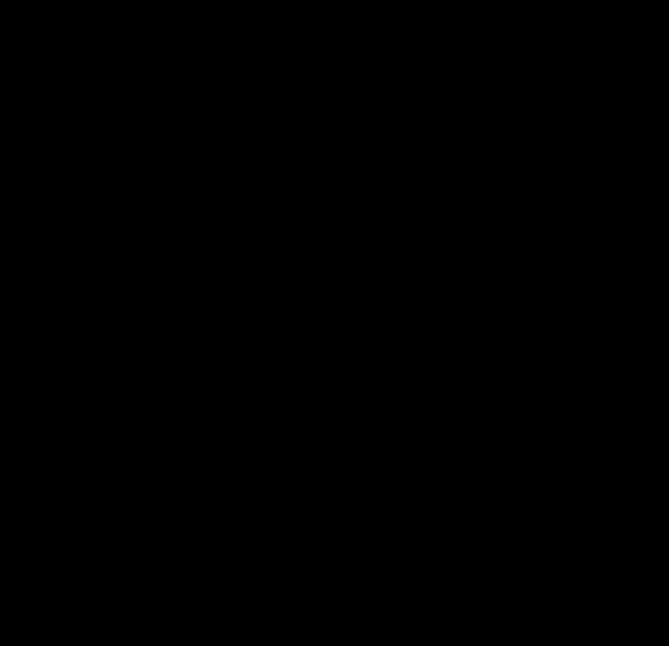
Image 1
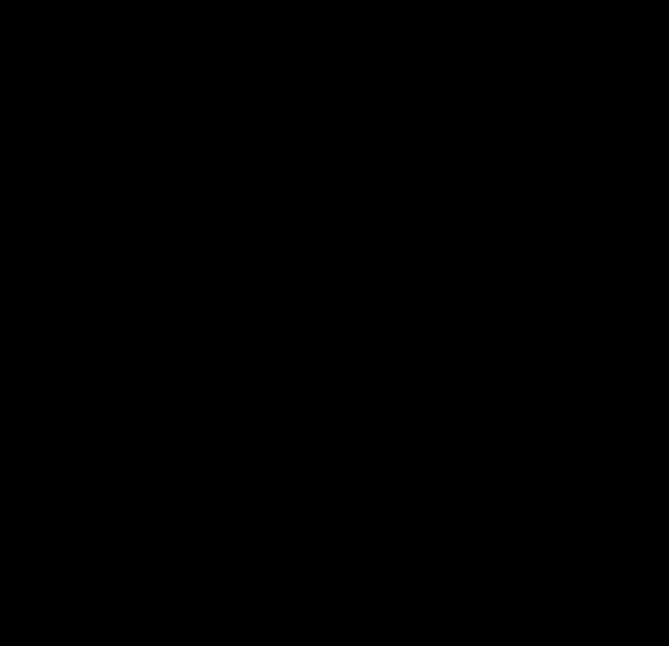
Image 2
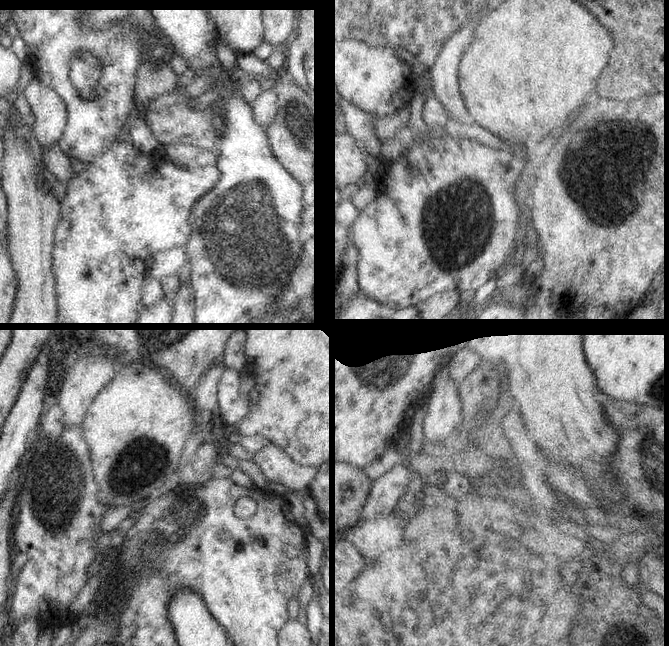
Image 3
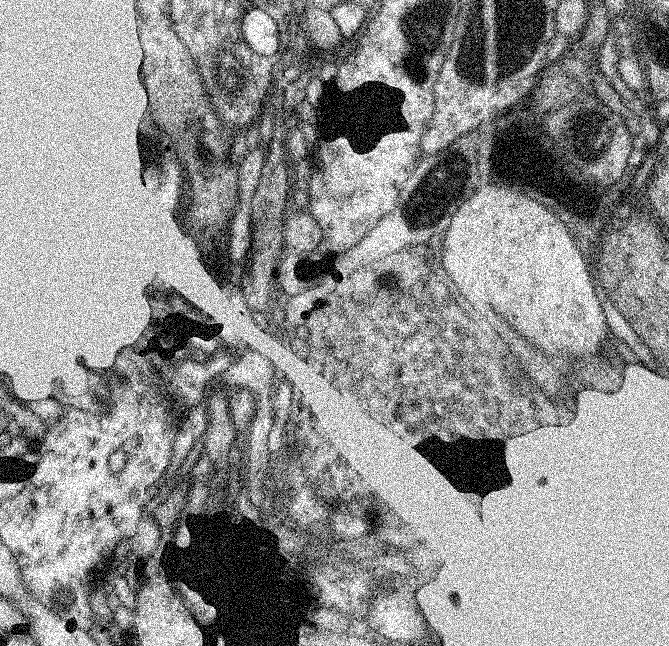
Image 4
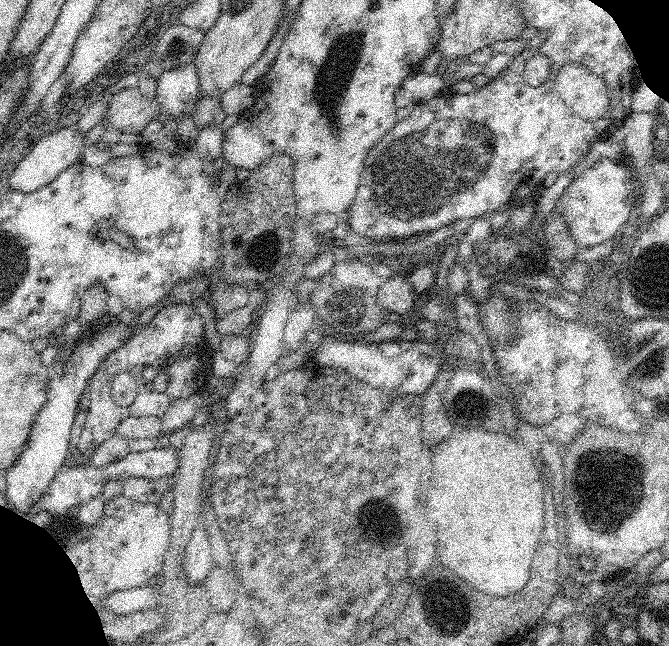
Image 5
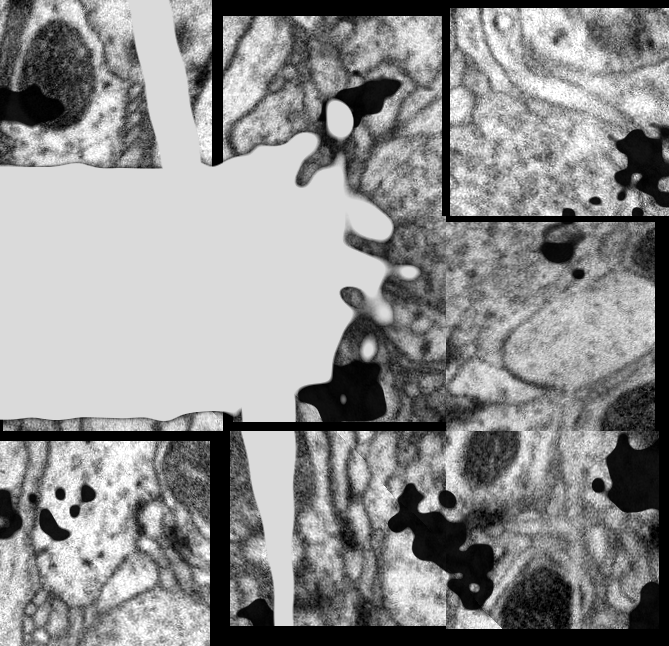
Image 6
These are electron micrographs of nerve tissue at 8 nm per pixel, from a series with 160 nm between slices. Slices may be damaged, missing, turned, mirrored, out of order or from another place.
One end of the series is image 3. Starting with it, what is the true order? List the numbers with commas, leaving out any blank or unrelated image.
3, 6, 5, 4

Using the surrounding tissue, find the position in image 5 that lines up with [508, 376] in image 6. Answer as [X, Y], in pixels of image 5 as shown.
[474, 412]

